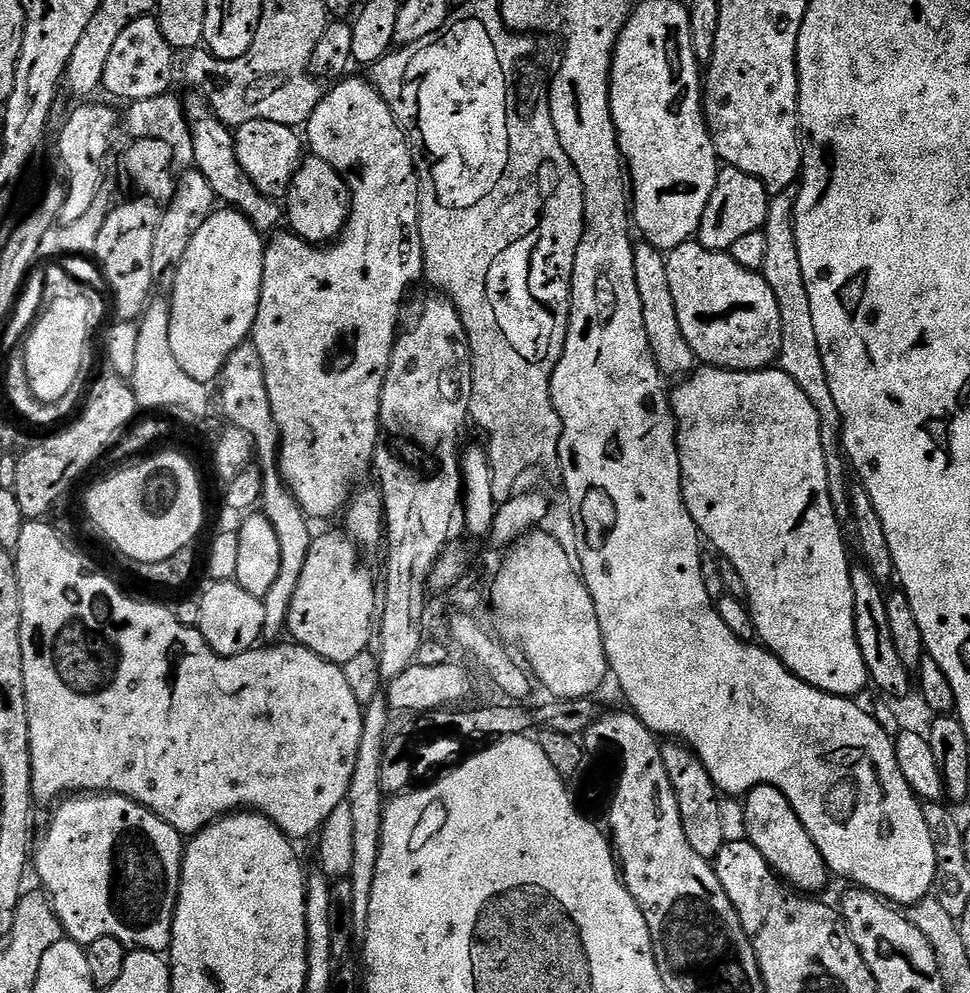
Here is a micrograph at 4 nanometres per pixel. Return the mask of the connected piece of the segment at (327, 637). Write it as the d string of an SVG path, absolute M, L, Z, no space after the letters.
M342 536L313 539L288 606L289 637L321 659L343 666L369 647L377 608L377 589L372 589L371 578L356 565L355 548Z

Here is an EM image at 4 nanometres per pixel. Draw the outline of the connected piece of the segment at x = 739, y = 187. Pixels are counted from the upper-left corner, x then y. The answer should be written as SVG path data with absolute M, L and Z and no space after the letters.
M735 170L721 171L720 179L714 186L714 194L706 202L706 208L700 218L700 228L695 239L707 252L728 252L738 238L746 238L746 234L761 231L767 222L769 193L764 183Z

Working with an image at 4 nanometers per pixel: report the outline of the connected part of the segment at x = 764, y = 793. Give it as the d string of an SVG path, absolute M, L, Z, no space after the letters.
M762 784L747 793L744 802L744 828L748 831L745 832L746 839L759 850L762 858L766 858L777 877L783 878L793 889L804 894L816 894L819 888L826 887L830 873L785 796L777 788Z

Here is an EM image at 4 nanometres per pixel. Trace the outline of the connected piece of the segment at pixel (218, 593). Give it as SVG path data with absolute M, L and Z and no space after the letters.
M216 582L213 583L204 592L204 597L198 600L200 614L198 619L198 629L200 628L200 636L206 645L209 653L215 654L220 658L229 656L241 656L244 652L253 651L257 647L256 644L262 640L264 633L264 605L261 597L251 596L249 592L242 590L239 584L235 582Z

